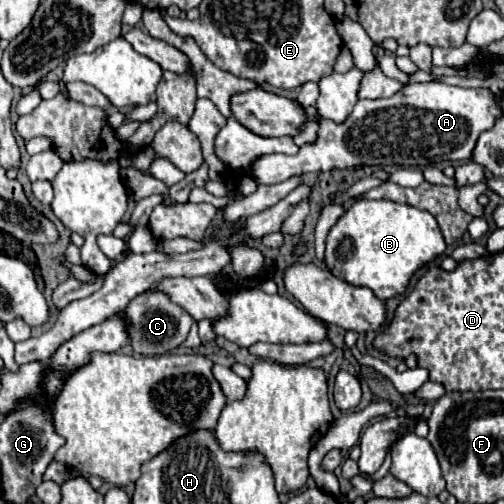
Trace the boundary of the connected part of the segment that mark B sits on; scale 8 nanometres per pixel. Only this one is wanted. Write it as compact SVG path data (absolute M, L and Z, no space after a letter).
M358 200L328 232L326 266L348 284L366 286L388 300L404 294L412 276L444 250L444 236L430 212L390 200Z

